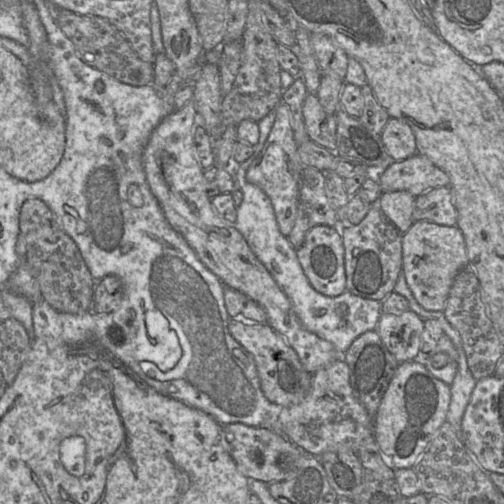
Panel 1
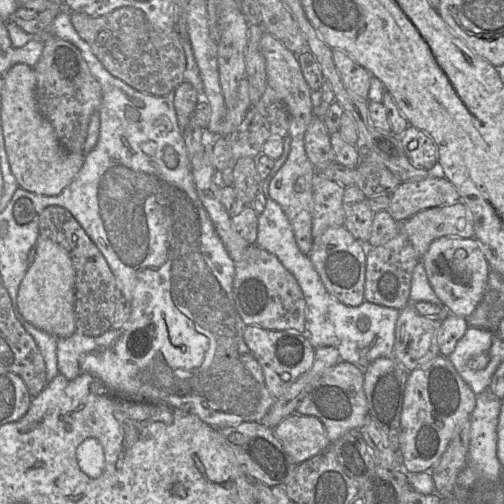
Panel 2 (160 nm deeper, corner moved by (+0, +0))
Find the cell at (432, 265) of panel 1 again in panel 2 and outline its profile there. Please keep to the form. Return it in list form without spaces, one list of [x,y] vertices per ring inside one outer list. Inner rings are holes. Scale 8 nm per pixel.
[[[443,236],[432,242],[420,261],[431,287],[450,314],[469,317],[488,288],[489,263],[475,238]]]

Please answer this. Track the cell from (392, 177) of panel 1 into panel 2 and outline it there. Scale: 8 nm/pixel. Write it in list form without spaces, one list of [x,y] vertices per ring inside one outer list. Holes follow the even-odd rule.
[[[433,175],[402,182],[390,195],[387,212],[397,222],[403,223],[420,211],[453,205],[460,200],[458,190],[448,179]]]

